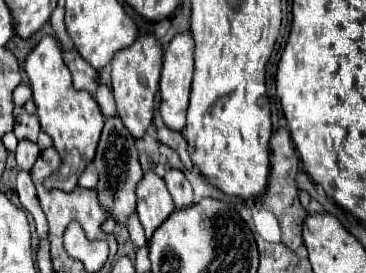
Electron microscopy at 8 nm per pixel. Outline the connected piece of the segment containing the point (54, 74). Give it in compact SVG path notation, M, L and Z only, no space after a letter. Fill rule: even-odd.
M45 35L37 43L37 47L25 57L23 67L25 67L29 87L33 91L33 101L37 105L37 117L39 117L41 129L53 139L55 149L63 159L63 167L59 169L59 175L55 177L54 174L46 179L45 188L51 190L57 185L59 189L71 191L77 185L77 177L83 173L83 169L87 167L87 163L95 155L105 117L101 115L101 109L99 109L99 105L91 93L77 91L73 87L71 73L65 65L61 45L55 37Z

